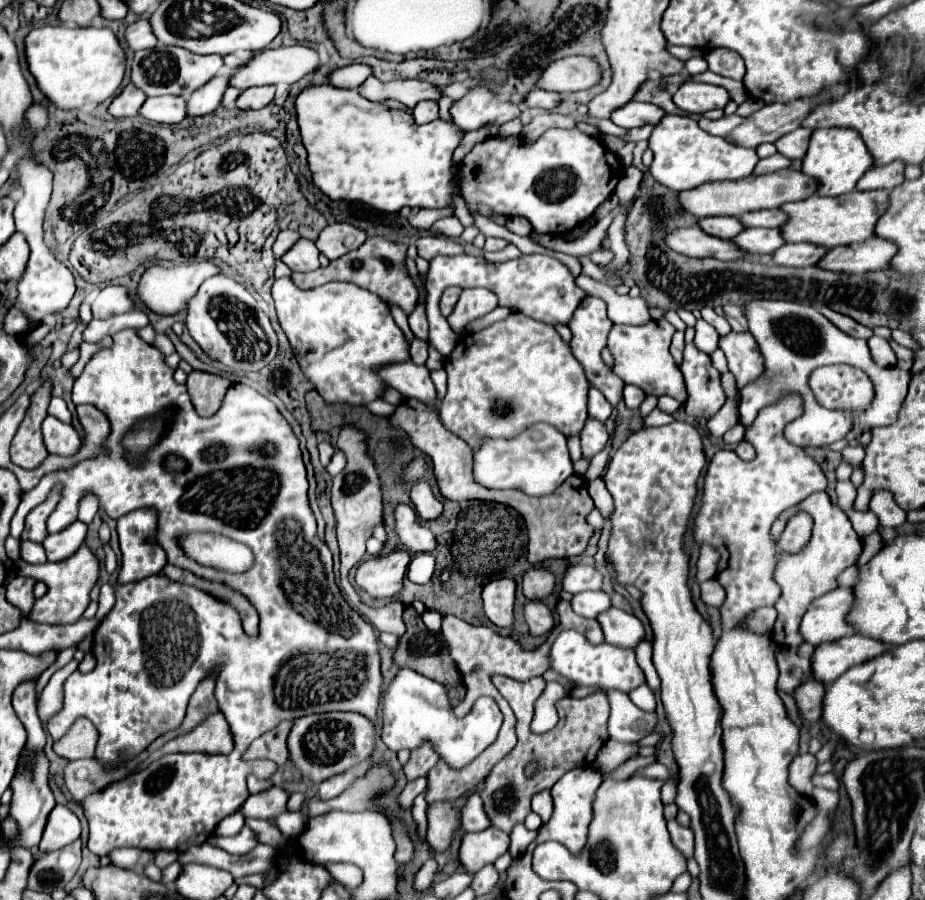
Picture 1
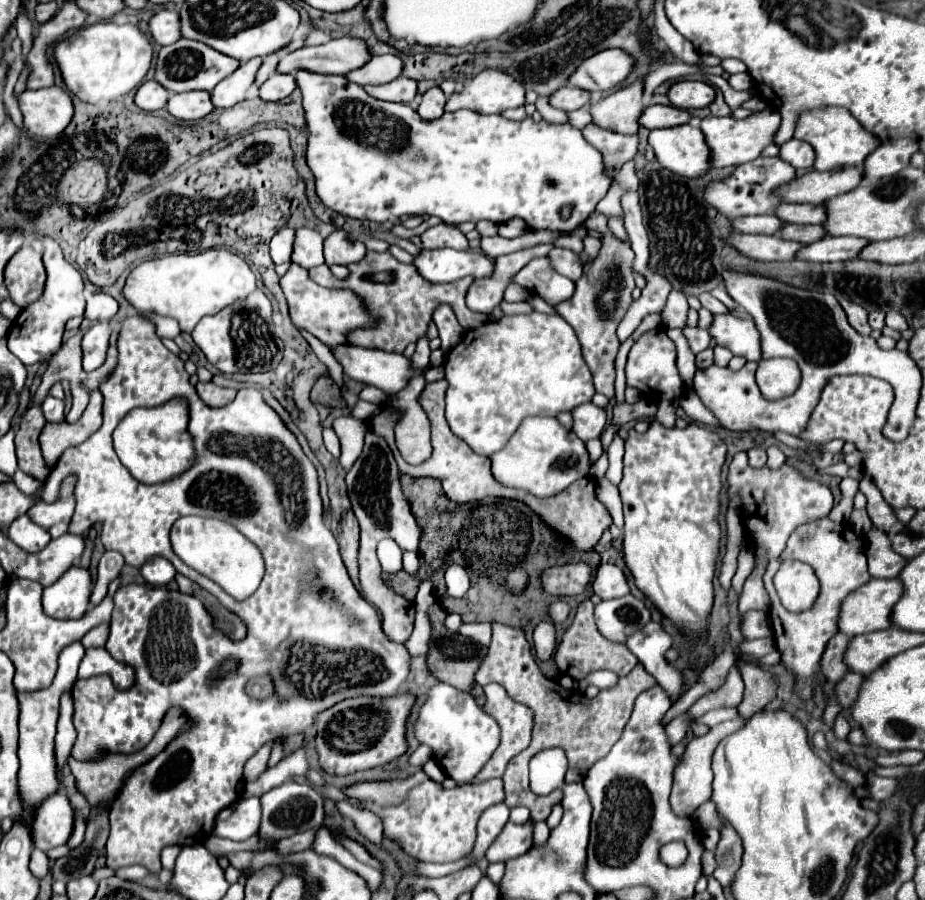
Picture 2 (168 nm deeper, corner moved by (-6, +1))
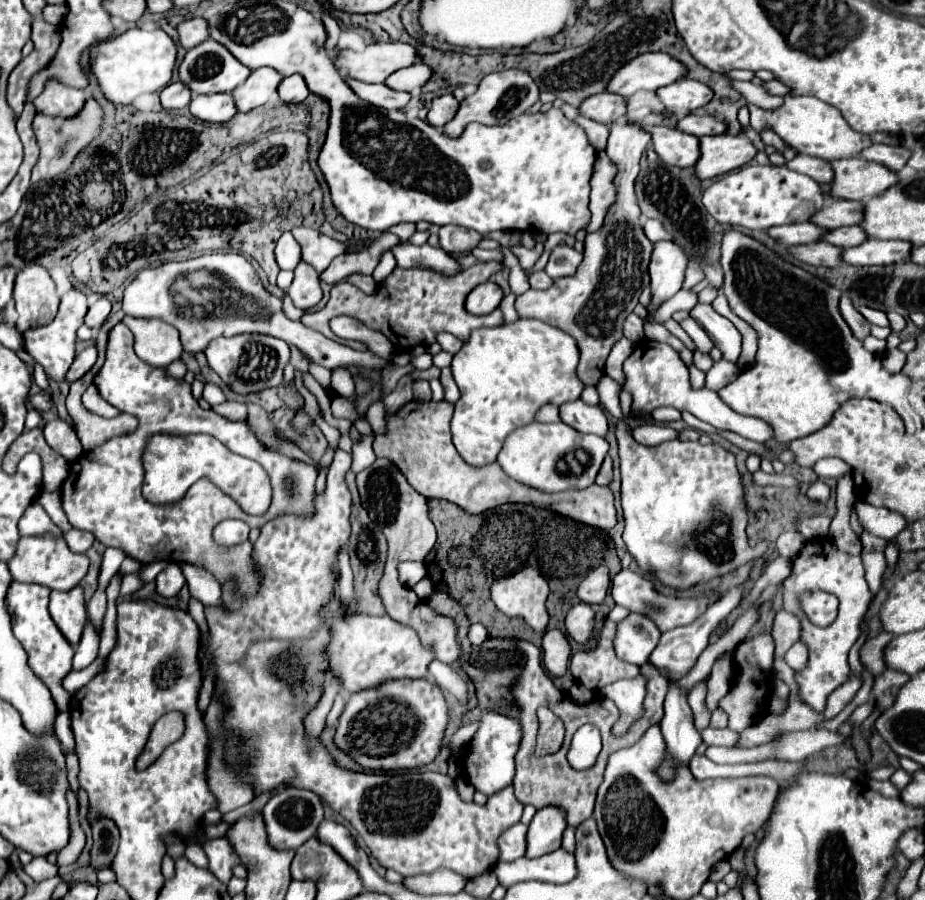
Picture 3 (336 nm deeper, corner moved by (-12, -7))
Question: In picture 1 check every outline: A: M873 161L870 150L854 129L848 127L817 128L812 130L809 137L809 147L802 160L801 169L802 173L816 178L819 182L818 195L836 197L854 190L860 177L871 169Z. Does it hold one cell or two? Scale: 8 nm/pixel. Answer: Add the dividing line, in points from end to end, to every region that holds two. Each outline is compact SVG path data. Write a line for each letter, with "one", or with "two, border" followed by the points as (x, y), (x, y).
A: one

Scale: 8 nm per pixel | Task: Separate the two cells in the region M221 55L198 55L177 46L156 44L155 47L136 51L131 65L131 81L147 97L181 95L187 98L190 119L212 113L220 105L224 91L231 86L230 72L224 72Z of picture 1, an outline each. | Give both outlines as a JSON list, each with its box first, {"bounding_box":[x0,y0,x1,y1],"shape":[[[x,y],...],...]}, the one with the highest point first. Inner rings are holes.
[{"bounding_box":[131,44,225,97],"shape":[[[156,44],[155,47],[135,52],[131,65],[131,81],[143,90],[147,97],[164,95],[189,97],[193,91],[224,71],[225,65],[221,55],[198,55],[183,47]]]},{"bounding_box":[187,72,231,119],"shape":[[[224,72],[207,81],[187,98],[187,113],[190,119],[212,113],[220,105],[224,91],[231,86],[230,72]]]}]

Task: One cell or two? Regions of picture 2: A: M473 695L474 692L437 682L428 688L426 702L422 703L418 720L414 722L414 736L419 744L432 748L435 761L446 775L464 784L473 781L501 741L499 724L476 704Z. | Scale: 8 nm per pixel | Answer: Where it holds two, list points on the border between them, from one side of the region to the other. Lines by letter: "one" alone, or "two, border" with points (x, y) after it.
A: one

